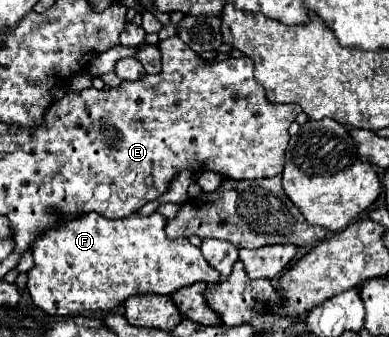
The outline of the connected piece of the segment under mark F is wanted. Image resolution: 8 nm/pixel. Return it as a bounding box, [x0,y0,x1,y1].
[28,213,220,315]

